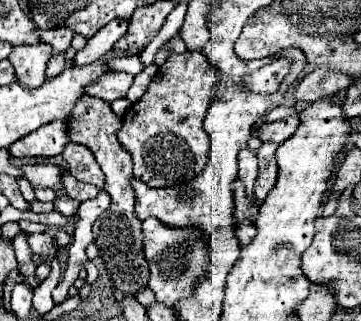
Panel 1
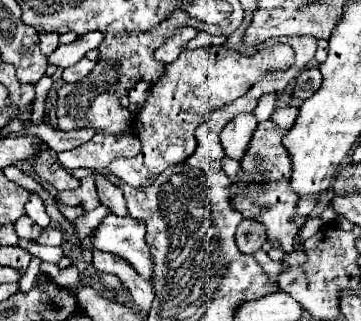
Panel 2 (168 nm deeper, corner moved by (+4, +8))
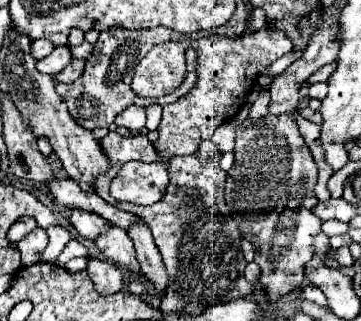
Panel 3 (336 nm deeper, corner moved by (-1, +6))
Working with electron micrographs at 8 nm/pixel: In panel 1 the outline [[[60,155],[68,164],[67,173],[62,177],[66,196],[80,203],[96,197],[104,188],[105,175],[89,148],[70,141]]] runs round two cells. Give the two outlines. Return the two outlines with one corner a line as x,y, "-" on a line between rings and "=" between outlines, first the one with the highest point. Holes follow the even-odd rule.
70,141
60,155
68,164
67,172
71,173
75,179
96,188
104,188
105,175
89,148
=
65,173
62,177
62,187
65,187
66,196
78,200
80,203
84,200
93,199
100,192
100,188
93,187
87,183
81,183
75,179
71,173

